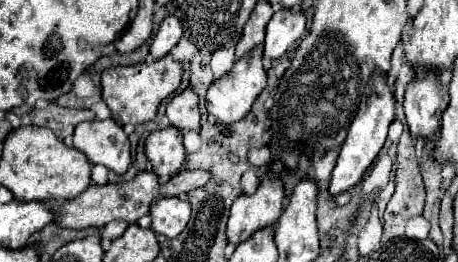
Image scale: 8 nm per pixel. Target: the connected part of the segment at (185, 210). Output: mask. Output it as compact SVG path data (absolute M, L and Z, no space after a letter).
M159 198L151 204L151 228L157 234L175 238L187 226L191 216L191 206L181 198Z

